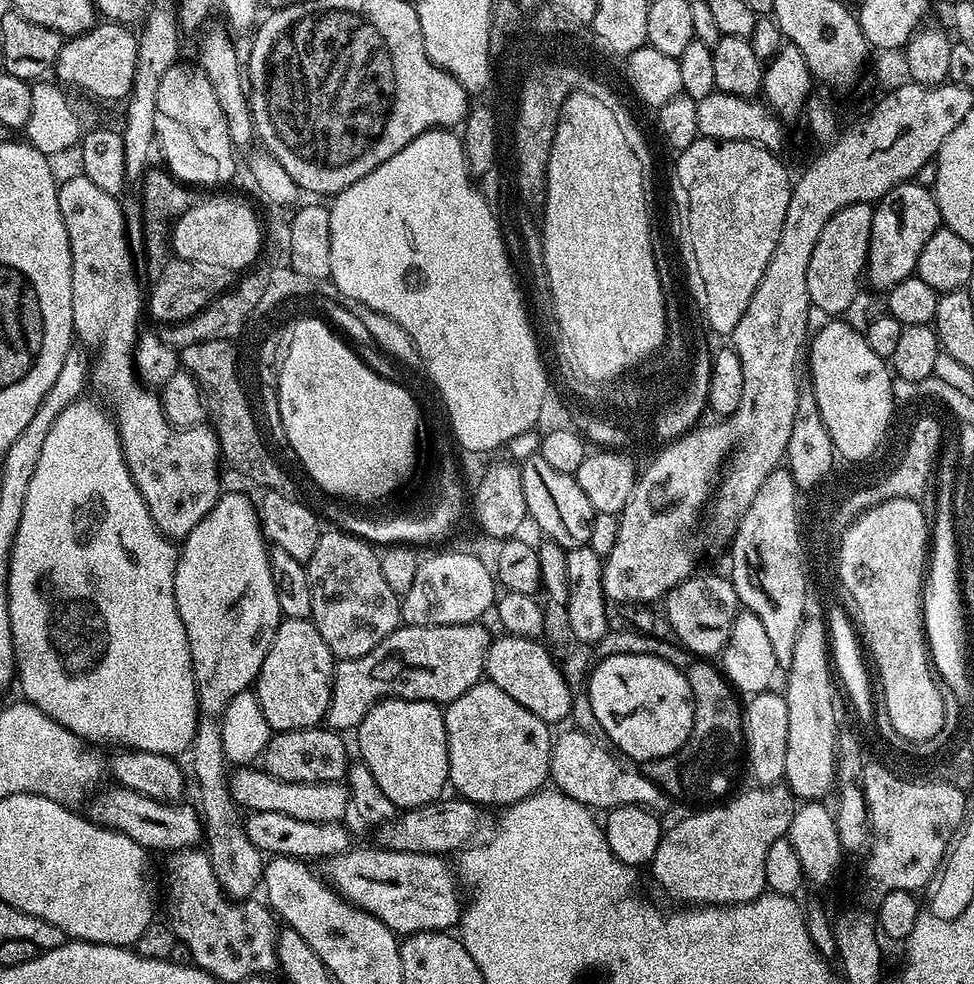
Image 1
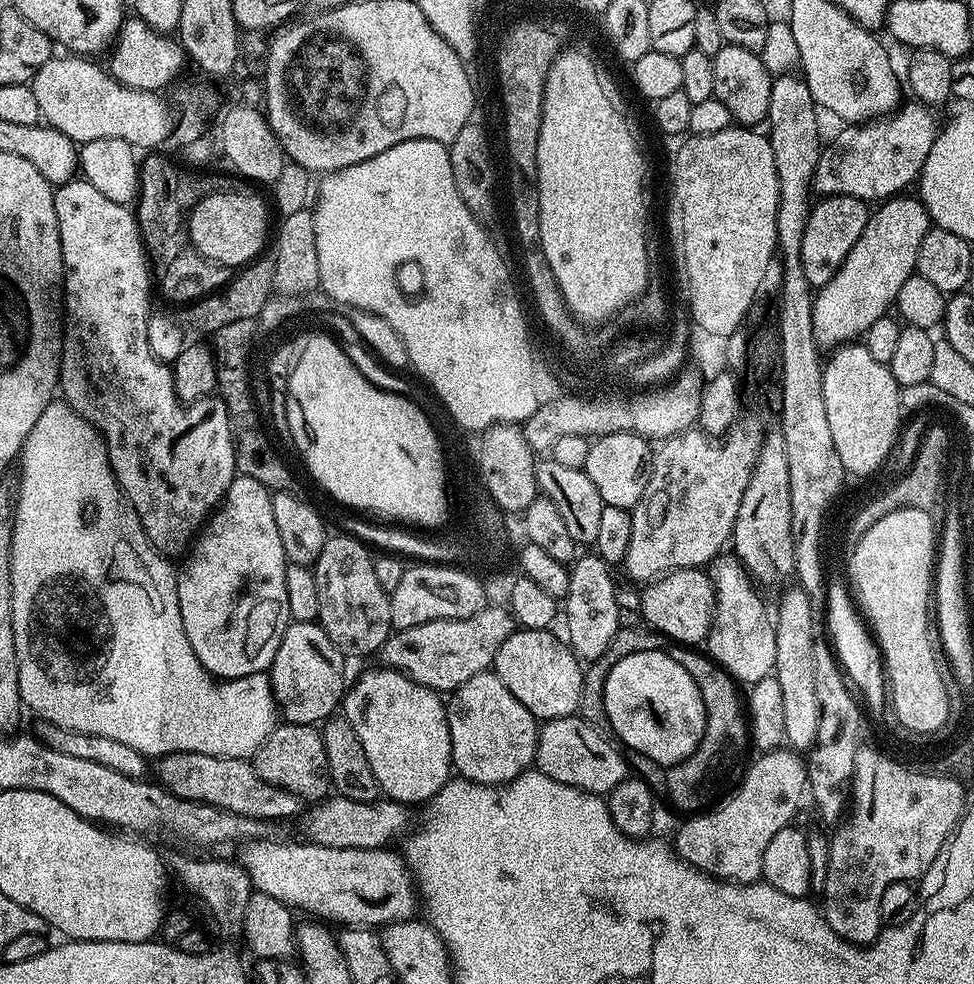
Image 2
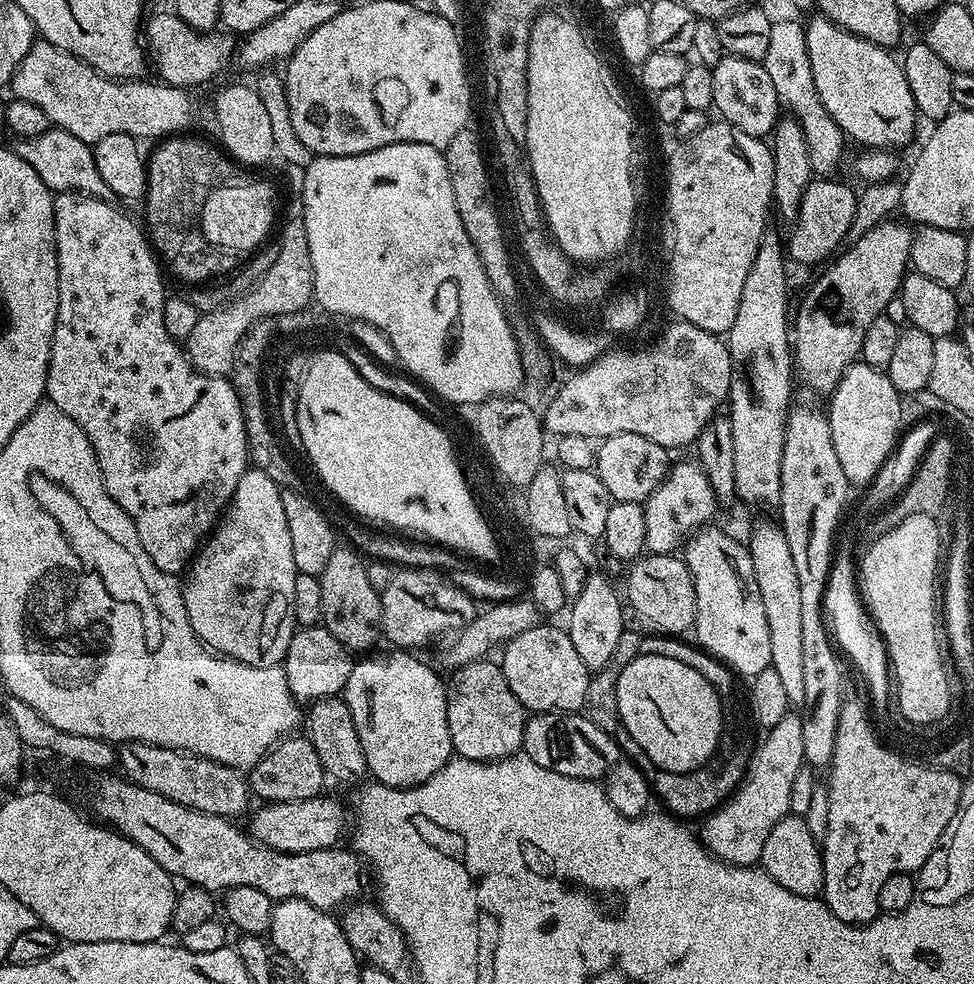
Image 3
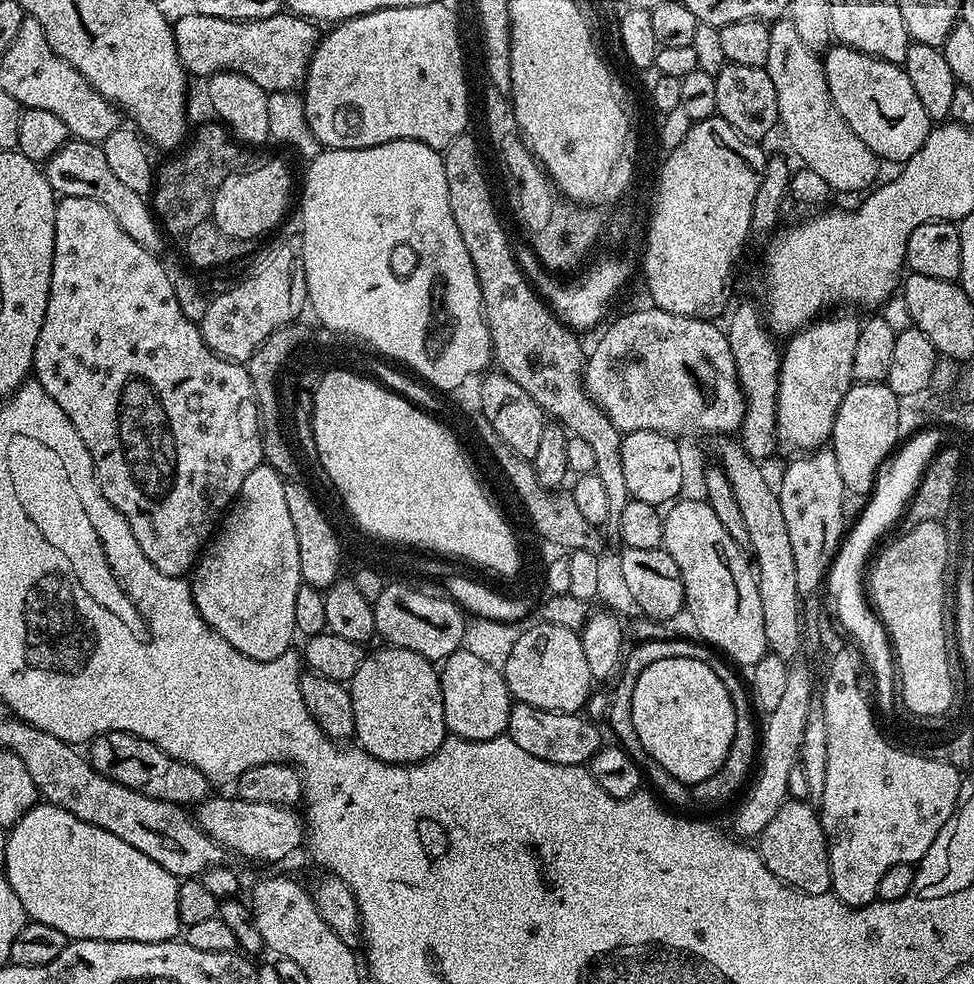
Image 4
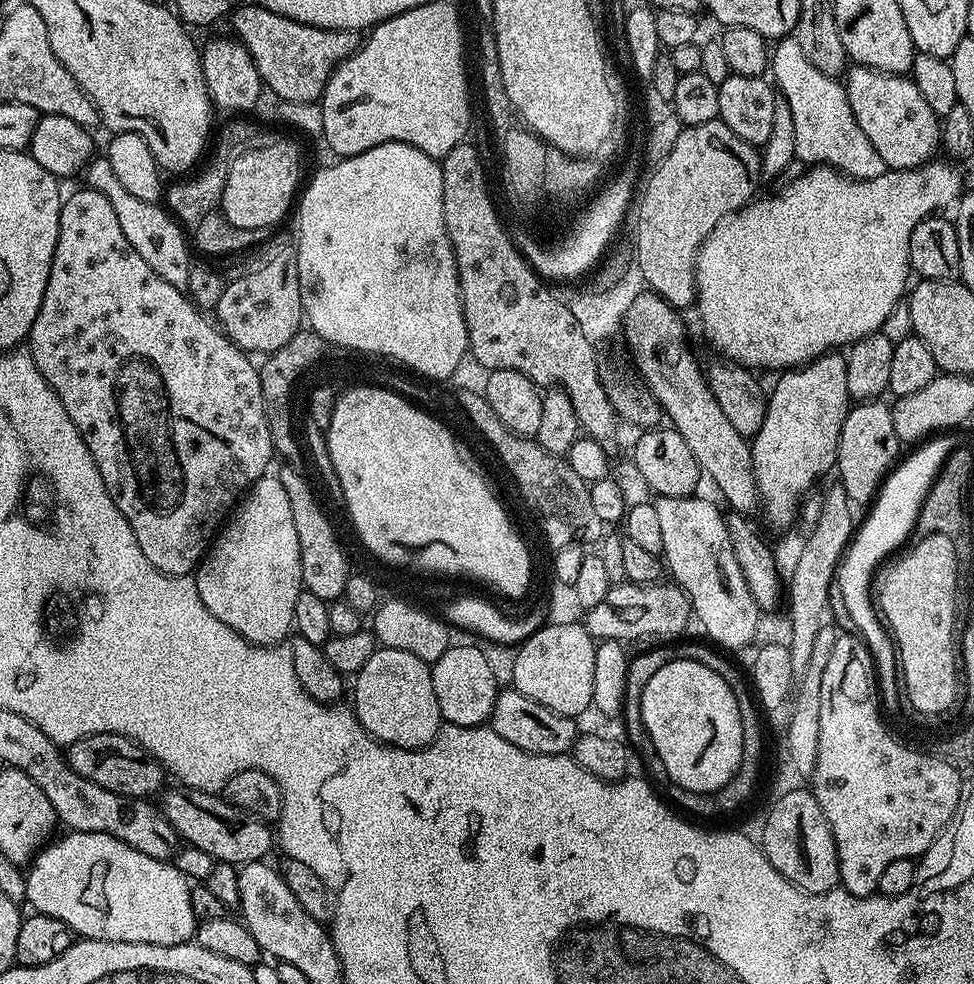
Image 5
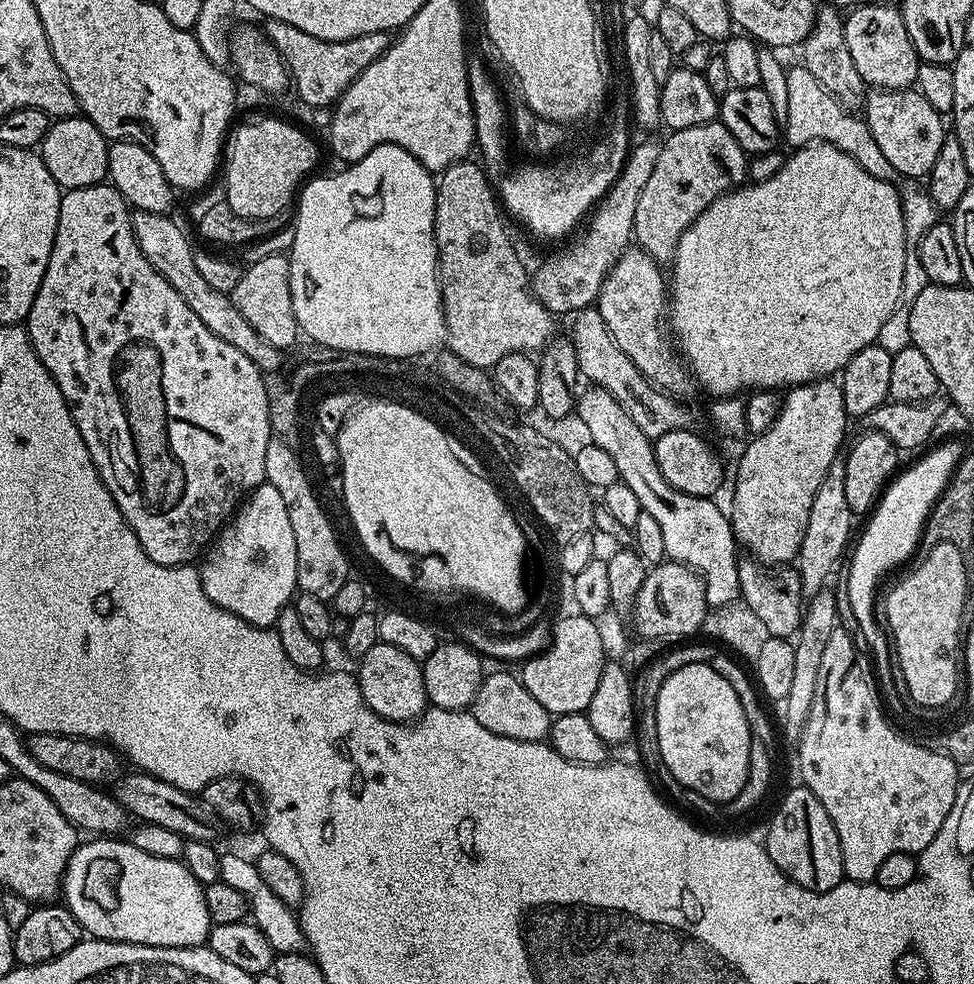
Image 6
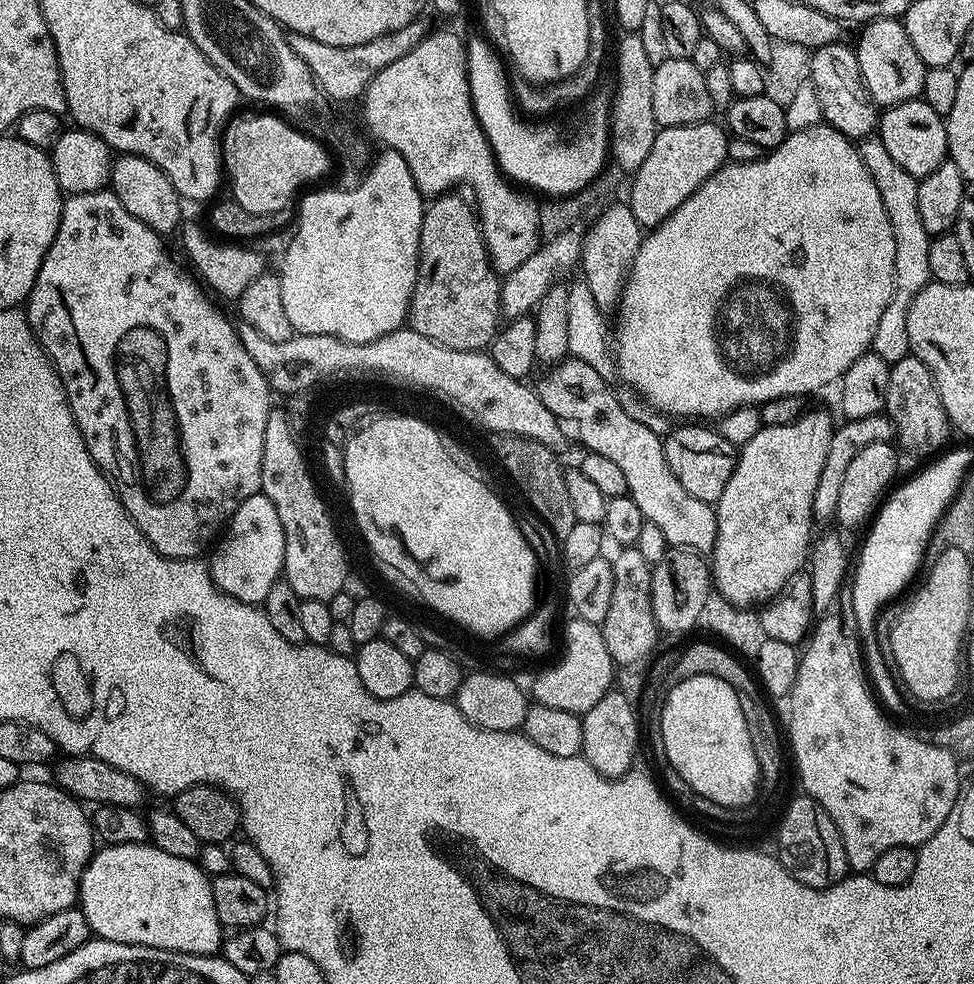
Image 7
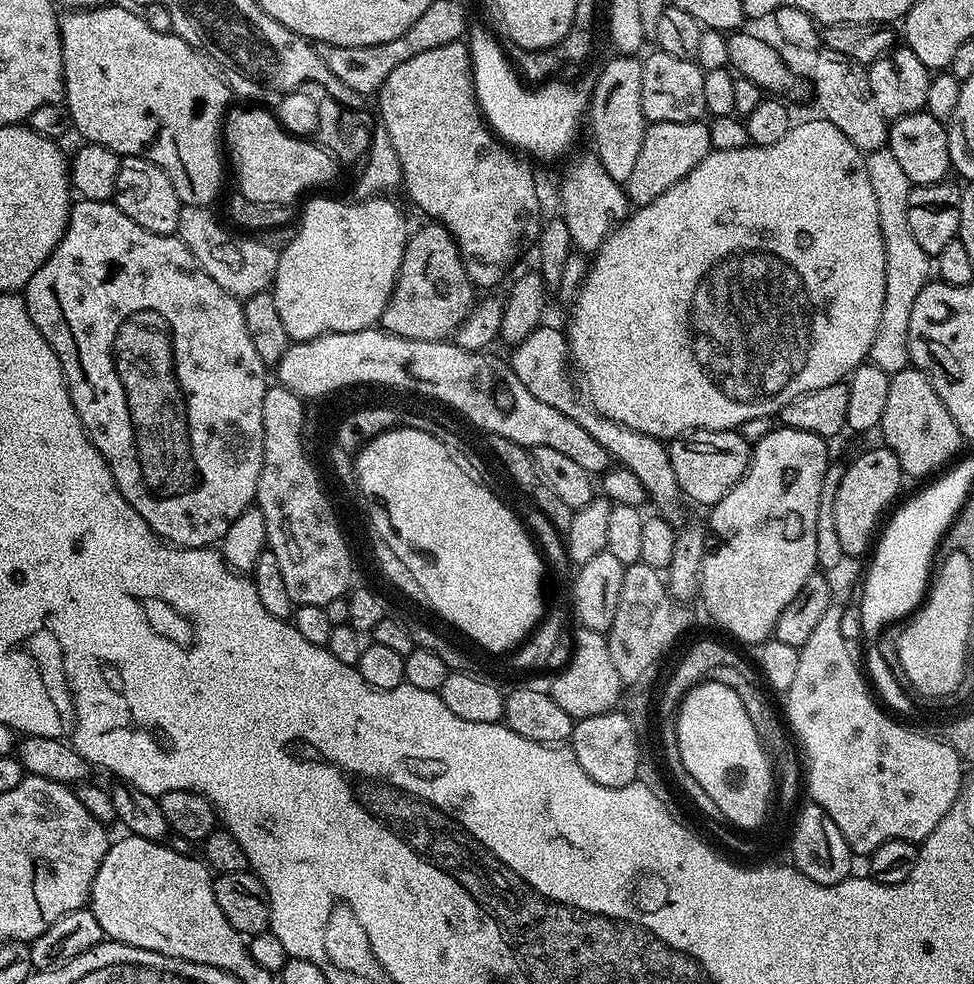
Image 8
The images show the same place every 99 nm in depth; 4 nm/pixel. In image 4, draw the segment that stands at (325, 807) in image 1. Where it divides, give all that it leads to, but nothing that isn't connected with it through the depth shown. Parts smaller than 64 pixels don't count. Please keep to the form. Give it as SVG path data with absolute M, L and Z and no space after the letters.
M103 732L102 735L95 736L87 748L88 761L94 770L98 770L98 774L138 794L146 794L146 798L158 798L162 802L181 806L195 806L210 796L210 781L200 770L166 754L166 750L154 746L154 742L146 742L146 738L138 738L129 732Z

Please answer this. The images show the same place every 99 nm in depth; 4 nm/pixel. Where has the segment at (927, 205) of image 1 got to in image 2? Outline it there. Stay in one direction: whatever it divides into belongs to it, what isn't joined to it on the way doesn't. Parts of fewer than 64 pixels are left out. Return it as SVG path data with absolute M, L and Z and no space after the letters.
M897 194L881 203L880 208L871 213L865 229L859 235L853 249L842 261L833 278L818 288L812 305L814 306L814 338L816 347L821 350L835 350L842 344L859 341L865 332L878 322L878 318L889 315L890 309L898 298L898 290L902 290L902 282L914 275L918 246L922 246L922 238L926 238L930 221L924 203L915 195Z

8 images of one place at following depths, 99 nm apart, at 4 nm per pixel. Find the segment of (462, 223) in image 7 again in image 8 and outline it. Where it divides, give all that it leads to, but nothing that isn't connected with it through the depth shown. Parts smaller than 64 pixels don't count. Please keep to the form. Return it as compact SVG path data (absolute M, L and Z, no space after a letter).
M435 222L424 223L428 224L409 235L396 285L378 324L402 338L447 341L474 307L474 285L466 274L456 239L448 229Z

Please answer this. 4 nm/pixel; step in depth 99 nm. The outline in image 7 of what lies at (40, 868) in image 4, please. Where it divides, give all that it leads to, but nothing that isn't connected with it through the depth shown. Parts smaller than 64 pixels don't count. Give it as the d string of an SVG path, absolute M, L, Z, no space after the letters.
M152 842L101 847L84 867L78 907L89 929L102 940L165 948L167 952L185 952L191 956L214 956L222 948L222 925L214 910L209 874L200 868L196 860L174 858L174 854L166 854L166 850L157 848Z

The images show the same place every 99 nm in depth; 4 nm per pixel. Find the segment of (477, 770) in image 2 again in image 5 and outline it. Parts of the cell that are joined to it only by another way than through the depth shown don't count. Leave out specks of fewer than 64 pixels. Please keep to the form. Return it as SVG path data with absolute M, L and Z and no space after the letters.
M475 643L470 646L454 646L448 648L431 665L434 686L434 697L438 702L438 710L444 724L481 727L489 719L492 702L496 698L498 683L485 663L485 656L480 646Z

